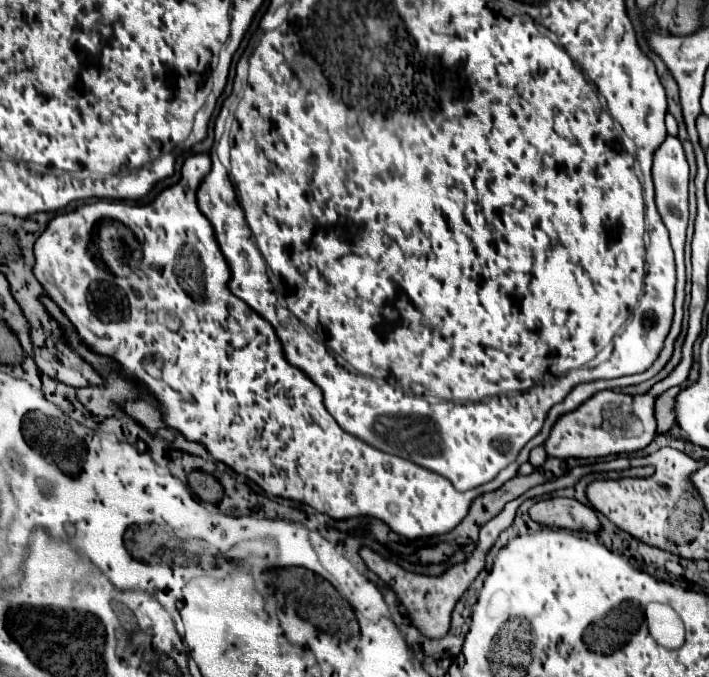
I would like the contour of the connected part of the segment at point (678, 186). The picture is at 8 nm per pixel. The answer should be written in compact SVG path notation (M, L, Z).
M667 135L665 141L657 147L653 155L653 181L655 181L655 199L657 199L657 209L661 213L661 219L665 227L669 229L671 235L671 245L675 251L675 261L677 261L677 291L675 291L675 315L673 323L681 323L683 319L683 299L685 299L685 263L683 263L683 247L685 247L685 231L687 231L687 219L689 219L689 209L687 209L687 187L689 187L689 165L683 153L683 145L677 137Z

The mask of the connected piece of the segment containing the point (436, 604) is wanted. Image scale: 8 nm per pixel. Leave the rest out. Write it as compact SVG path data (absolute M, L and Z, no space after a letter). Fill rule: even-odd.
M367 547L361 549L361 559L365 561L365 565L373 573L377 573L395 591L399 601L405 605L411 623L421 631L421 635L425 635L427 639L441 639L441 637L447 635L447 631L451 627L451 613L453 613L457 601L461 599L461 595L473 583L471 581L471 561L469 559L461 565L455 565L455 567L447 569L439 577L427 577L427 575L417 575L417 573L403 571L397 563L383 559L381 555L373 553Z

